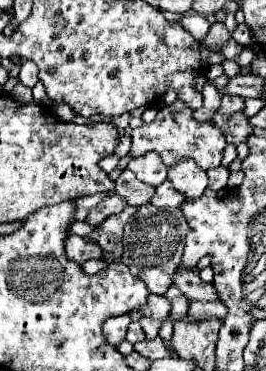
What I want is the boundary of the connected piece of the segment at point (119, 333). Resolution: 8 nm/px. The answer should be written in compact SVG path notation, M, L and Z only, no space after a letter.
M131 315L111 317L109 321L105 321L105 325L103 325L103 335L105 335L107 343L113 345L113 347L117 347L121 341L125 341L129 323L131 323Z

